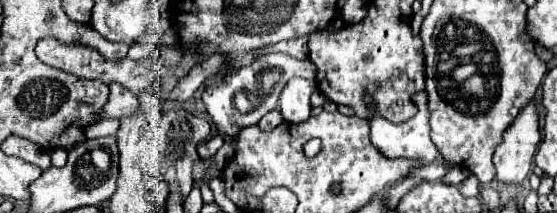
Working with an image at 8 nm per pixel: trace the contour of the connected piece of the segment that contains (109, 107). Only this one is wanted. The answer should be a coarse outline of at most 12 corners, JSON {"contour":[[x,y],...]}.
{"contour":[[110,83],[110,97],[102,119],[132,115],[138,97],[118,83]]}

